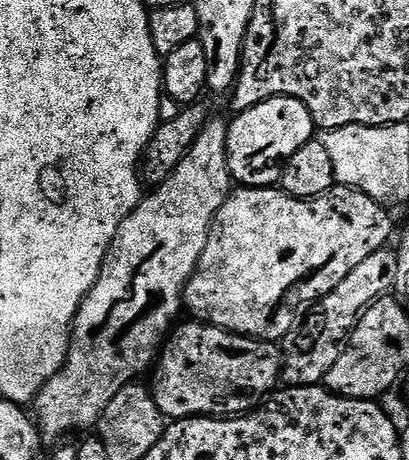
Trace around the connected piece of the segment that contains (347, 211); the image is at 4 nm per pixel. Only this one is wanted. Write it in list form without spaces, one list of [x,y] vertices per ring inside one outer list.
[[[275,186],[270,188],[236,187],[221,206],[219,213],[215,215],[215,220],[209,230],[209,238],[205,242],[205,250],[201,250],[198,269],[189,278],[187,288],[183,291],[183,303],[186,311],[191,311],[195,315],[192,317],[196,321],[212,324],[215,328],[223,328],[227,332],[236,332],[238,336],[254,336],[256,340],[270,340],[272,342],[282,341],[283,336],[289,334],[289,330],[299,319],[301,310],[314,304],[316,300],[322,300],[325,294],[329,294],[338,286],[345,278],[345,274],[349,274],[353,268],[359,266],[369,254],[373,254],[388,245],[389,241],[387,240],[393,234],[393,220],[387,212],[390,211],[379,201],[369,198],[368,195],[355,188],[336,186],[317,198],[298,200],[296,196],[290,196],[288,192]]]

